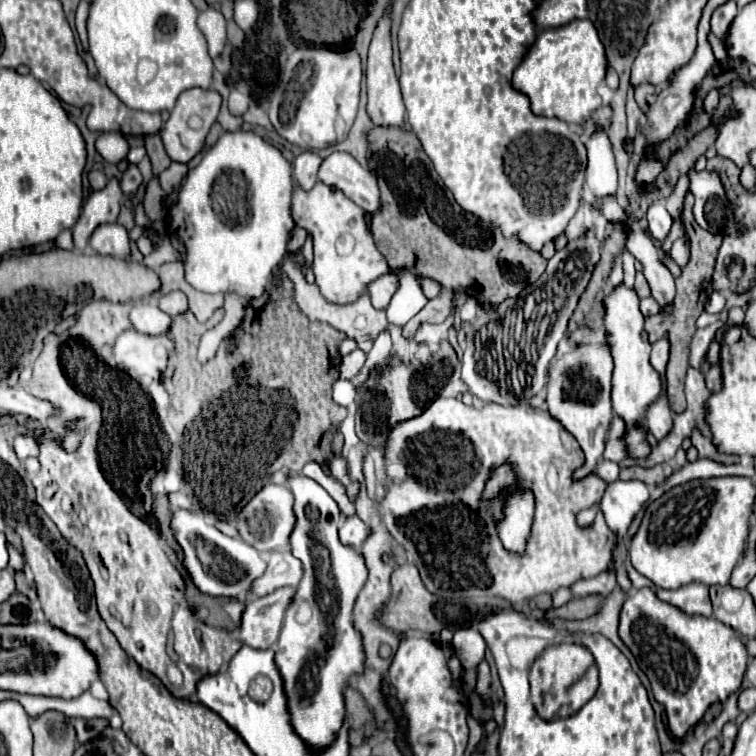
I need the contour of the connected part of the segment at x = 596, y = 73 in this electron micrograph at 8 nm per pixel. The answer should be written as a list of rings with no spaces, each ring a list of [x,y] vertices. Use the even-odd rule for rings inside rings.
[[[574,19],[568,25],[544,29],[538,33],[536,43],[530,47],[522,63],[514,71],[514,87],[528,95],[532,103],[532,111],[536,115],[544,117],[558,117],[572,125],[582,125],[592,113],[596,113],[602,105],[602,99],[598,95],[598,85],[604,81],[608,69],[606,61],[606,49],[602,49],[602,41],[598,37],[598,31],[594,29],[594,23],[590,19]]]

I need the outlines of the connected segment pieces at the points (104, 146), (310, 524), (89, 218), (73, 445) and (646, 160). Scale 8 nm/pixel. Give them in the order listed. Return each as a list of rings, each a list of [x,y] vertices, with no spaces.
[[[102,133],[96,141],[96,149],[106,161],[118,163],[128,155],[130,145],[122,133]]]
[[[294,473],[288,479],[288,487],[294,493],[294,513],[296,513],[296,527],[290,535],[290,545],[292,553],[304,563],[304,577],[298,585],[294,603],[286,611],[278,639],[278,649],[274,653],[274,663],[278,665],[278,673],[282,673],[282,685],[288,699],[290,725],[294,733],[298,733],[298,737],[302,737],[302,741],[308,745],[308,749],[312,753],[318,753],[336,741],[346,715],[344,691],[352,677],[364,673],[366,653],[360,633],[352,625],[352,607],[366,581],[368,571],[360,553],[340,543],[338,525],[342,519],[342,511],[336,505],[336,501],[328,495],[328,491],[320,487],[316,481]]]
[[[110,179],[102,191],[96,191],[88,197],[82,215],[72,229],[74,247],[78,251],[84,251],[88,247],[88,239],[98,225],[116,221],[120,213],[120,201],[122,201],[122,191],[116,179]]]
[[[68,421],[64,425],[64,433],[58,433],[56,441],[66,453],[74,453],[82,443],[82,435],[84,435],[84,429],[78,427],[78,421]]]
[[[642,155],[640,163],[638,163],[638,171],[636,171],[636,183],[638,185],[652,183],[662,169],[664,169],[664,165],[660,161],[656,161],[654,157],[644,157]]]

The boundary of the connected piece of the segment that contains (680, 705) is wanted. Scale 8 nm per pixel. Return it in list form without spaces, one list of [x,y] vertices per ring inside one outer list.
[[[650,587],[632,591],[620,615],[620,639],[646,673],[654,699],[666,709],[668,729],[678,739],[704,717],[712,703],[724,703],[740,689],[750,659],[736,629],[714,617],[686,615],[684,621],[684,615],[678,607],[660,601]]]

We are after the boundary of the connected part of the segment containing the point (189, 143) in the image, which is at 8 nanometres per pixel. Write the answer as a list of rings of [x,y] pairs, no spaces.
[[[188,89],[188,91],[184,91],[178,97],[178,103],[172,109],[170,119],[160,129],[160,137],[162,137],[164,149],[166,149],[166,153],[168,153],[168,157],[172,161],[188,163],[190,159],[194,159],[204,149],[206,135],[208,135],[212,123],[218,117],[220,101],[222,101],[222,97],[216,91],[212,91],[212,89]]]

